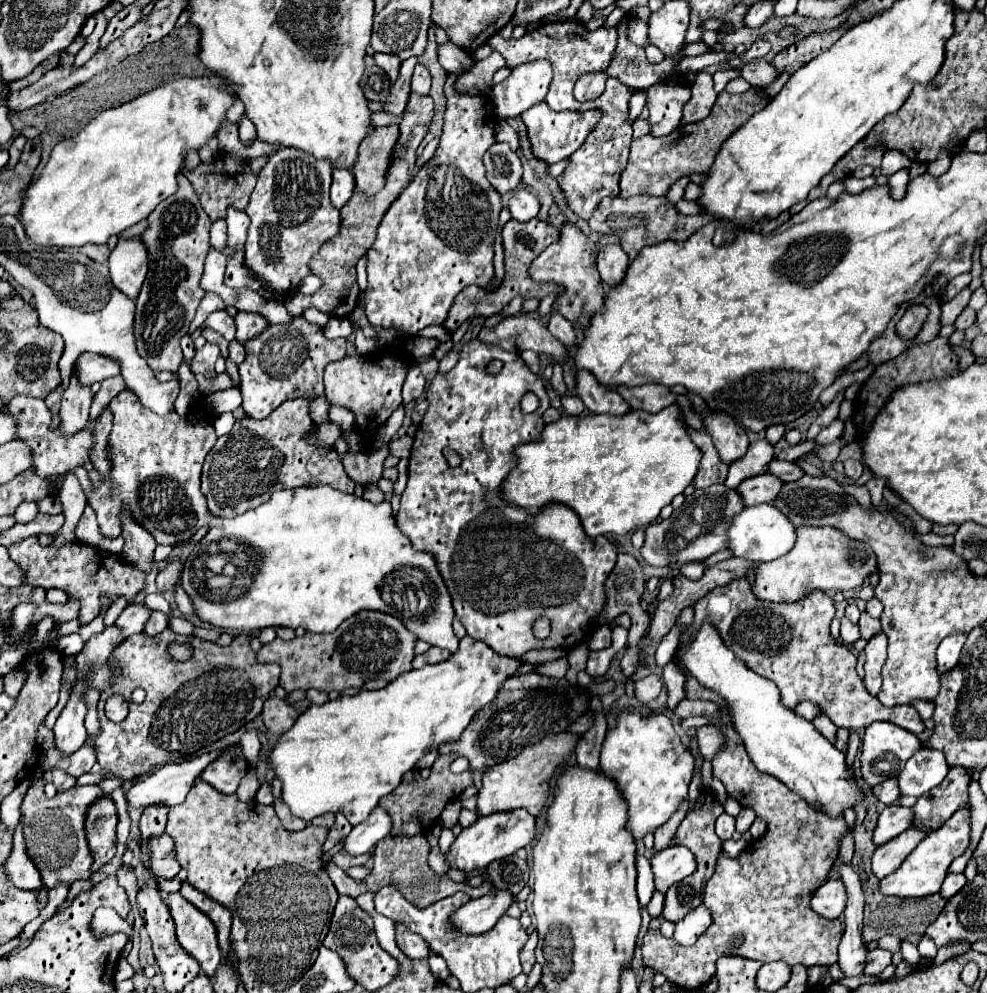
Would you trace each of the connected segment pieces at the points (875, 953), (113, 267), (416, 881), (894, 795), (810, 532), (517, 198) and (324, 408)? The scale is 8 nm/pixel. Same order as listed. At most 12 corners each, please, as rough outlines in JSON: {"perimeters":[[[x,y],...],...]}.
{"perimeters":[[[872,949],[866,961],[866,975],[878,975],[892,963],[892,953]],[[140,237],[120,239],[108,259],[110,279],[136,299],[148,273]],[[424,835],[384,837],[374,847],[374,869],[352,881],[326,863],[340,895],[358,897],[394,885],[416,907],[466,891],[428,865]],[[888,779],[874,787],[886,805],[900,797],[898,779]],[[798,527],[790,553],[758,567],[758,599],[850,591],[874,551],[836,527]],[[518,191],[508,203],[516,221],[530,221],[540,201],[530,191]],[[324,397],[310,403],[314,423],[328,423],[330,403]]]}

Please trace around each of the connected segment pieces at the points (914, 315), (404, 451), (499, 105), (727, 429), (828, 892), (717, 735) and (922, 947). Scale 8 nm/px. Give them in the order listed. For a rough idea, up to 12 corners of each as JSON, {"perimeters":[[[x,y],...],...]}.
{"perimeters":[[[910,305],[900,323],[898,335],[914,337],[926,319],[926,307]],[[403,435],[389,443],[390,454],[409,459],[413,438]],[[548,59],[522,63],[494,85],[496,115],[518,117],[544,101]],[[722,411],[702,415],[720,459],[732,463],[748,449],[748,437]],[[826,881],[812,895],[812,911],[838,919],[848,901],[842,881]],[[716,725],[696,729],[702,757],[712,761],[726,747],[724,733]],[[924,935],[918,951],[924,959],[932,961],[936,945]]]}

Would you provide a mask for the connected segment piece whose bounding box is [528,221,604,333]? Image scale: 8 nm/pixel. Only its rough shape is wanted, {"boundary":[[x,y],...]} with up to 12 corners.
{"boundary":[[564,221],[560,239],[530,265],[536,283],[558,283],[552,313],[578,333],[604,305],[598,247]]}

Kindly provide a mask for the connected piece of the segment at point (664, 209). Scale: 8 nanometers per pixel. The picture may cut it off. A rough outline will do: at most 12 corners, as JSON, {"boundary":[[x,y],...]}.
{"boundary":[[666,197],[602,199],[590,229],[642,247],[682,241],[712,215],[682,215]]}

